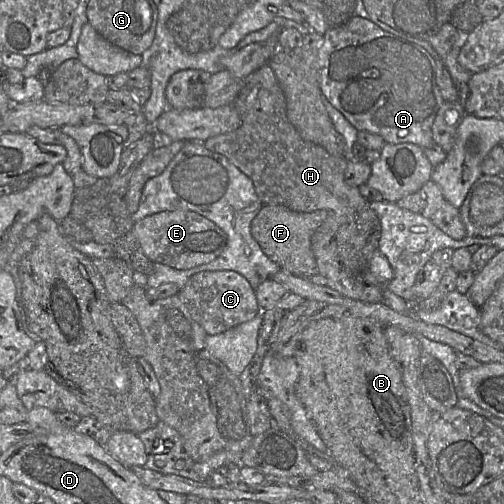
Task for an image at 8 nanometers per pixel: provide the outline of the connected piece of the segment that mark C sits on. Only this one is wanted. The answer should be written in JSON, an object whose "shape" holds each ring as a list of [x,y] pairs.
{"shape":[[[218,270],[202,271],[192,275],[177,294],[207,336],[223,333],[262,313],[255,292],[256,289],[253,289],[241,274],[230,270]]]}

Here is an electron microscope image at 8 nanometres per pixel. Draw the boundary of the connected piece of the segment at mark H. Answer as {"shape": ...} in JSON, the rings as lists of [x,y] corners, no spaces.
{"shape":[[[268,63],[259,67],[242,82],[241,89],[234,101],[234,106],[240,115],[241,125],[233,132],[207,139],[205,142],[203,142],[205,147],[211,152],[225,156],[233,165],[235,165],[240,171],[247,175],[252,180],[256,194],[263,205],[282,205],[296,212],[314,212],[316,210],[329,211],[325,221],[316,229],[311,237],[311,249],[316,258],[318,273],[327,279],[327,286],[329,288],[336,290],[347,298],[359,300],[365,303],[383,302],[383,292],[386,289],[388,282],[378,280],[378,278],[374,276],[374,273],[372,272],[372,259],[375,251],[379,248],[379,242],[382,234],[382,225],[376,211],[372,208],[372,203],[362,196],[359,188],[353,187],[346,182],[346,168],[348,161],[351,159],[347,159],[345,157],[336,157],[330,154],[322,146],[306,141],[300,136],[295,127],[288,120],[287,101],[285,95],[271,66]]]}

